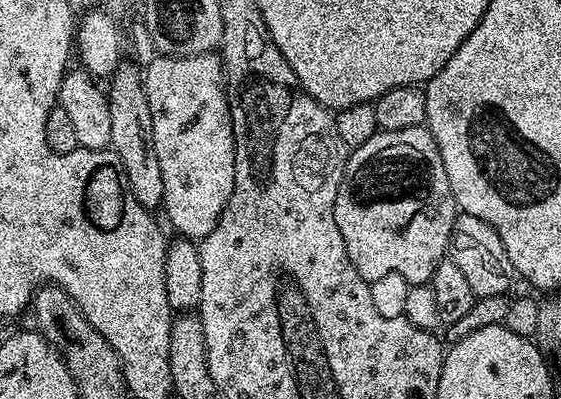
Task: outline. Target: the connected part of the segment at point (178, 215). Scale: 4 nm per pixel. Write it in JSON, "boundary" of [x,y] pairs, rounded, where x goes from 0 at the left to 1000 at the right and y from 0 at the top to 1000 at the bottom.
{"boundary":[[[390,133],[355,135],[337,145],[303,145],[298,140],[278,140],[278,148],[255,178],[257,221],[260,248],[267,266],[267,298],[273,303],[273,361],[275,378],[280,381],[282,414],[289,426],[289,454],[294,474],[292,504],[289,509],[291,544],[299,546],[308,561],[312,584],[323,596],[344,602],[362,602],[369,586],[381,581],[381,571],[392,556],[396,531],[417,481],[417,321],[414,318],[414,293],[406,278],[406,238],[403,233],[403,208],[399,201],[399,160]]]}

